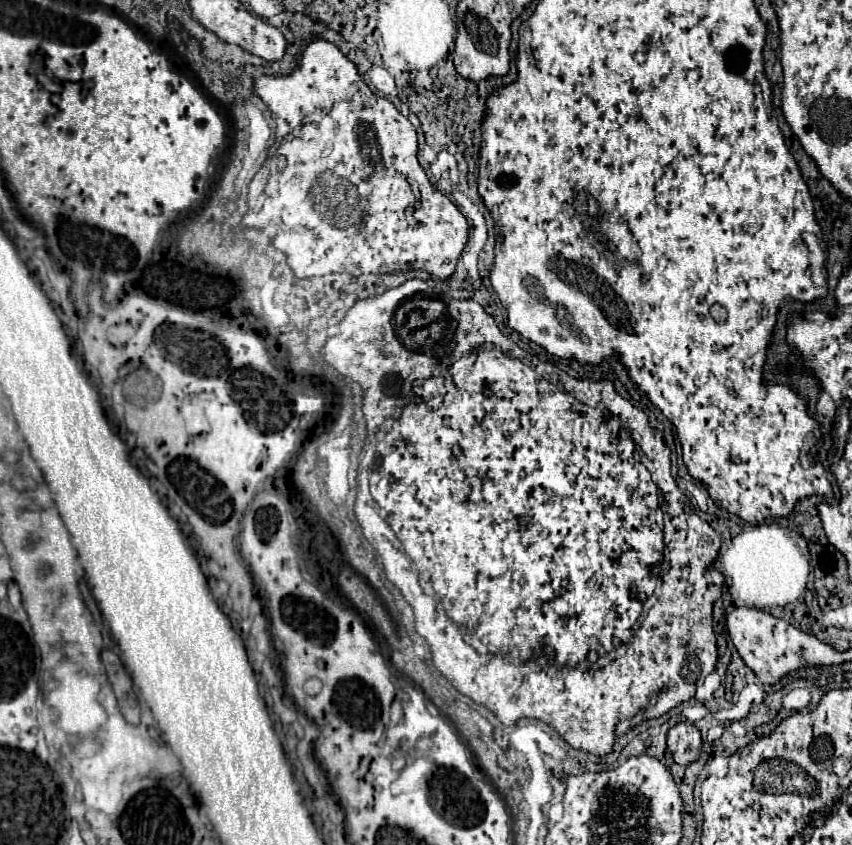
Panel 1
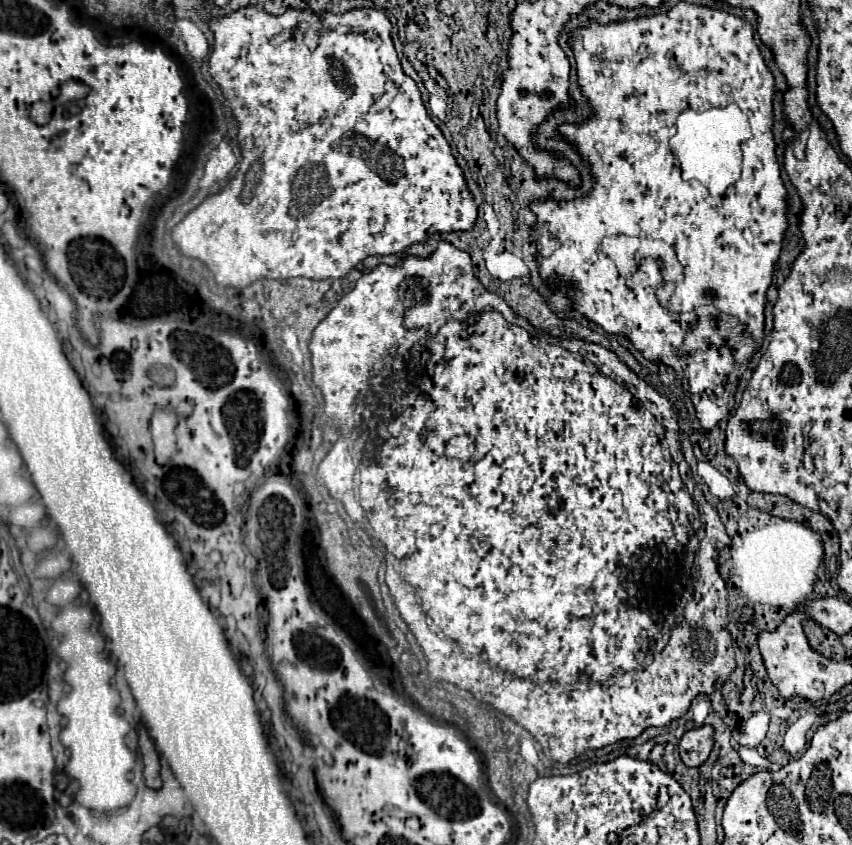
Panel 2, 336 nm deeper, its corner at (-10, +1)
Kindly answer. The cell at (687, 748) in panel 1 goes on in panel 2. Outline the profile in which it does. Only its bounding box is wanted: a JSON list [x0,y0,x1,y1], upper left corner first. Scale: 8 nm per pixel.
[678,726,712,766]

